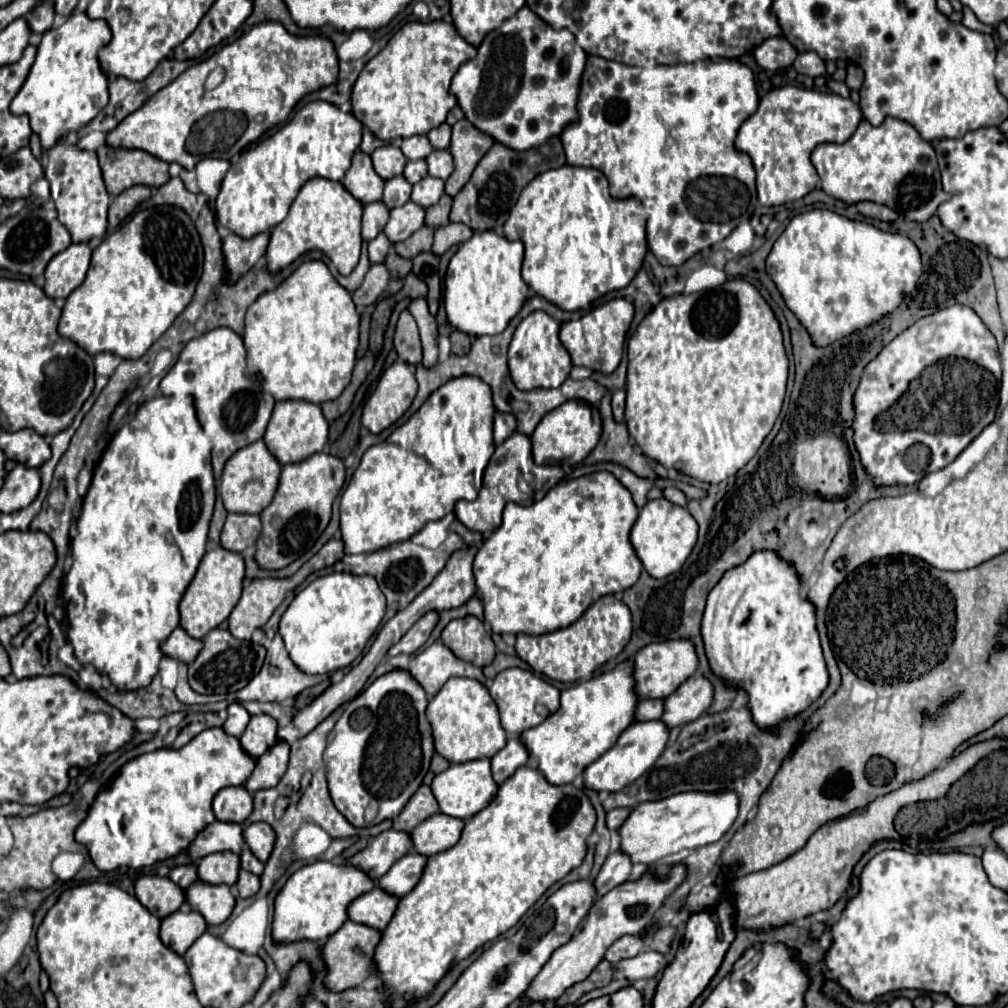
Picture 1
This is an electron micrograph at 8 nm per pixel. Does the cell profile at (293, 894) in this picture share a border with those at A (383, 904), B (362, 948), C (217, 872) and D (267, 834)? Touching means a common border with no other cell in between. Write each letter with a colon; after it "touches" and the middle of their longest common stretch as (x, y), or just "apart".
A: touches (353, 900)
B: touches (333, 932)
C: apart
D: apart

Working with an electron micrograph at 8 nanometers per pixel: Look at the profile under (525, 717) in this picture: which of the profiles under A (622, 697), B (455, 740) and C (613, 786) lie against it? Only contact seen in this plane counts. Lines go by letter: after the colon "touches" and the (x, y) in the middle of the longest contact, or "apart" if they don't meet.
A: touches (544, 718)
B: touches (498, 712)
C: apart

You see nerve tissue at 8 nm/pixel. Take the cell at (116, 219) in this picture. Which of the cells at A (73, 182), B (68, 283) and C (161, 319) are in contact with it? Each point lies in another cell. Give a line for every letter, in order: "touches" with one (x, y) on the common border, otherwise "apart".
A: touches (107, 213)
B: apart
C: touches (122, 224)

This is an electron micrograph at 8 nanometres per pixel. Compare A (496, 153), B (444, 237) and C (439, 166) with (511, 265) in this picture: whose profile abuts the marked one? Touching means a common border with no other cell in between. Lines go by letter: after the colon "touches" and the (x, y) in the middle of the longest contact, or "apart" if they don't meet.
A: touches (485, 230)
B: touches (465, 240)
C: apart

